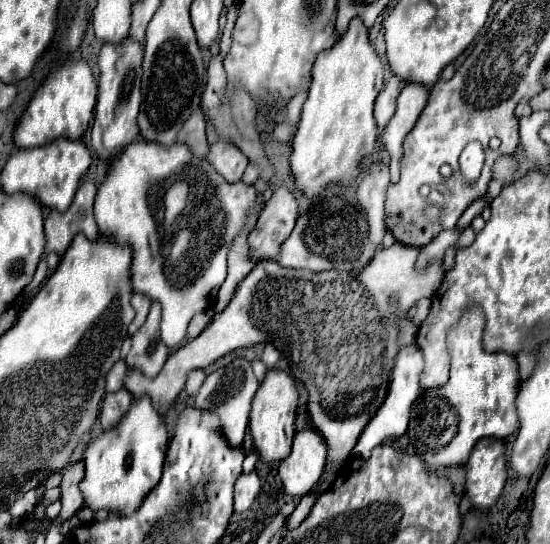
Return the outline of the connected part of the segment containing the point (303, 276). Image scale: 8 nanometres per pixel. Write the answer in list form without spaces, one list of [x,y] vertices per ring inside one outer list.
[[[393,243],[389,249],[377,249],[373,261],[357,277],[351,273],[337,273],[333,269],[323,273],[295,271],[295,269],[285,269],[275,261],[259,261],[255,269],[237,285],[235,297],[229,301],[229,305],[211,319],[211,323],[201,331],[199,337],[173,351],[173,355],[169,355],[165,367],[157,377],[149,379],[141,371],[129,369],[123,379],[123,387],[129,389],[133,397],[149,395],[157,409],[159,407],[167,409],[181,393],[189,371],[205,369],[207,365],[215,363],[217,359],[239,347],[253,347],[265,341],[273,343],[283,355],[289,353],[289,361],[297,365],[297,373],[293,375],[309,391],[309,403],[307,403],[309,417],[315,429],[323,435],[329,449],[327,469],[329,467],[339,469],[341,463],[351,455],[351,449],[357,443],[361,429],[371,421],[373,413],[379,409],[381,401],[385,399],[389,387],[389,373],[397,355],[397,329],[391,323],[391,311],[387,305],[389,297],[395,295],[397,315],[405,317],[409,305],[415,307],[419,299],[433,297],[433,293],[439,289],[443,281],[445,275],[443,265],[431,265],[423,273],[419,273],[415,271],[415,259],[417,259],[415,247]]]

